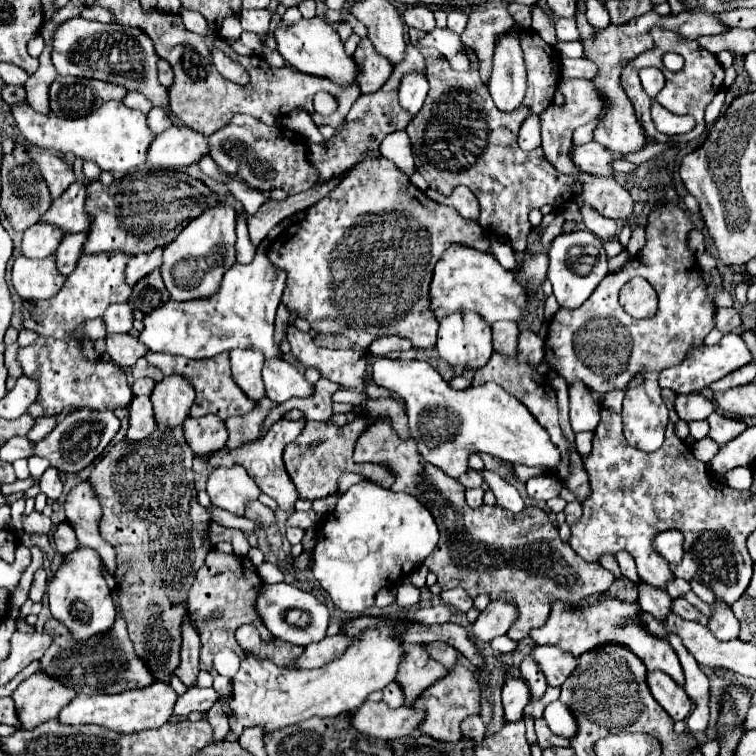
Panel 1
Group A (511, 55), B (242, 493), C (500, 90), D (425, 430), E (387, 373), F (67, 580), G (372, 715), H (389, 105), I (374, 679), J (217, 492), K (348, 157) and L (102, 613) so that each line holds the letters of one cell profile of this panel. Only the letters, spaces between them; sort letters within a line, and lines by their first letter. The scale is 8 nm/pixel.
A C
B J
D E
F L
G
H K
I

